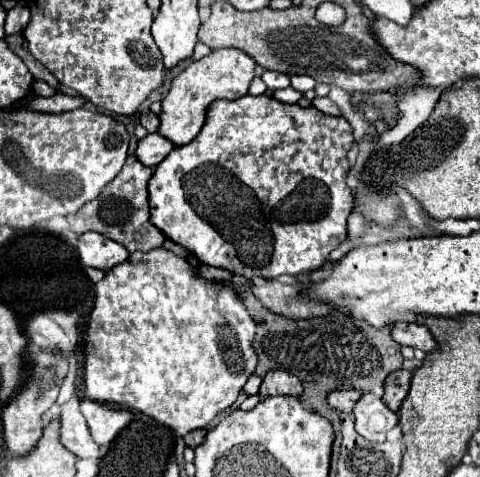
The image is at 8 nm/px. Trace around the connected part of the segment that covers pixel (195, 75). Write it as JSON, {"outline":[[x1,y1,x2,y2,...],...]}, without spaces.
{"outline":[[240,49,212,51,200,61,190,63,180,75,172,79,172,87,168,95,162,99,162,113,158,115,160,117,158,133,176,147,190,143,204,125,206,107,216,99,236,99,246,95,250,81,254,77,254,69,256,63]]}

